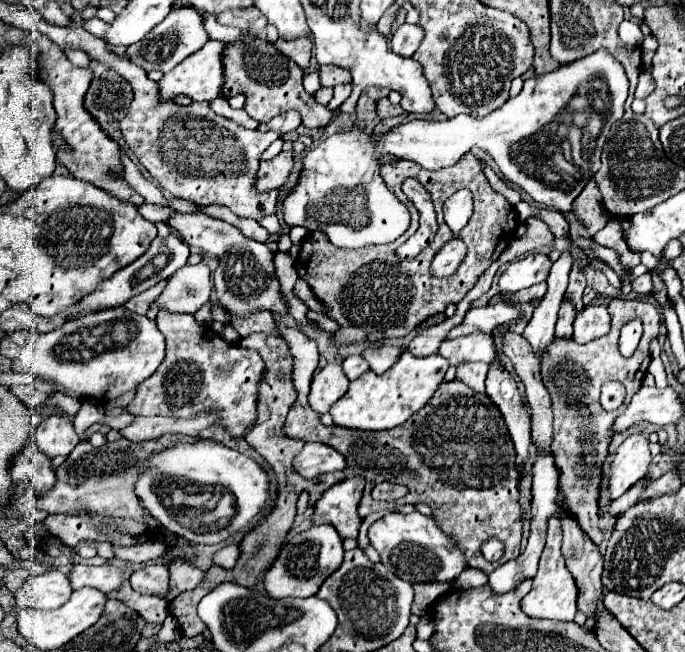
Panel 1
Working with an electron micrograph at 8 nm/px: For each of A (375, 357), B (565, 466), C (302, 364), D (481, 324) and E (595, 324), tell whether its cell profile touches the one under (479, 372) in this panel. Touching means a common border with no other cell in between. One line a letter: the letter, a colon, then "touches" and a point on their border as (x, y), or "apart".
A: apart
B: apart
C: touches (469, 386)
D: apart
E: apart

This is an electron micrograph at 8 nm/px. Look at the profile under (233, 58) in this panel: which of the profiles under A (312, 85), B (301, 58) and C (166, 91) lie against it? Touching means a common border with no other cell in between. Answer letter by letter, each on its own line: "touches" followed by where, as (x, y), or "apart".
A: touches (304, 87)
B: touches (288, 57)
C: touches (224, 68)

